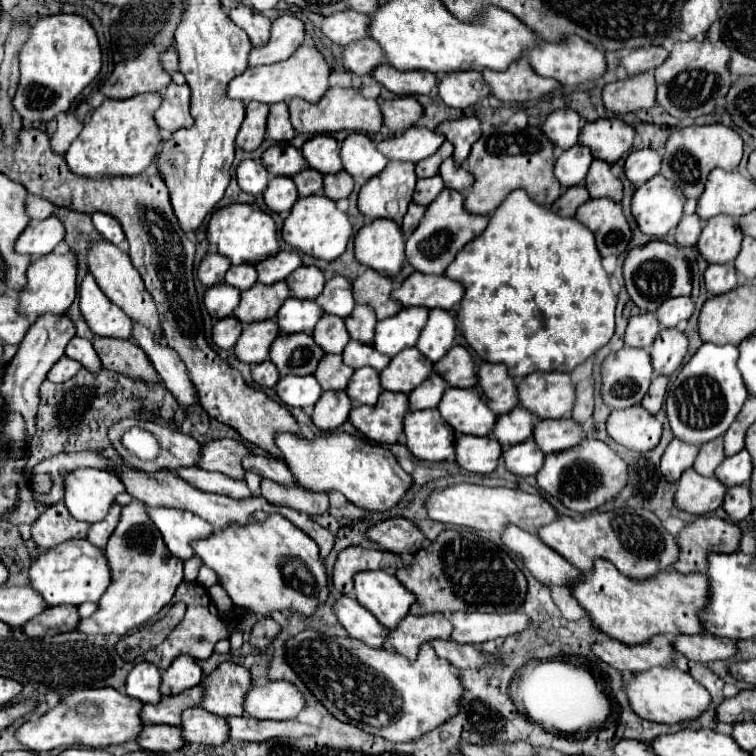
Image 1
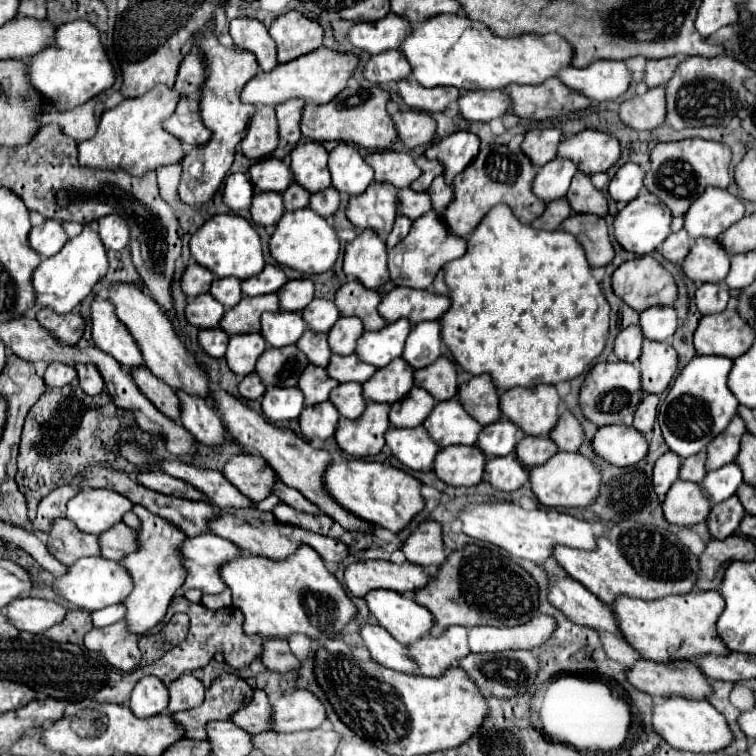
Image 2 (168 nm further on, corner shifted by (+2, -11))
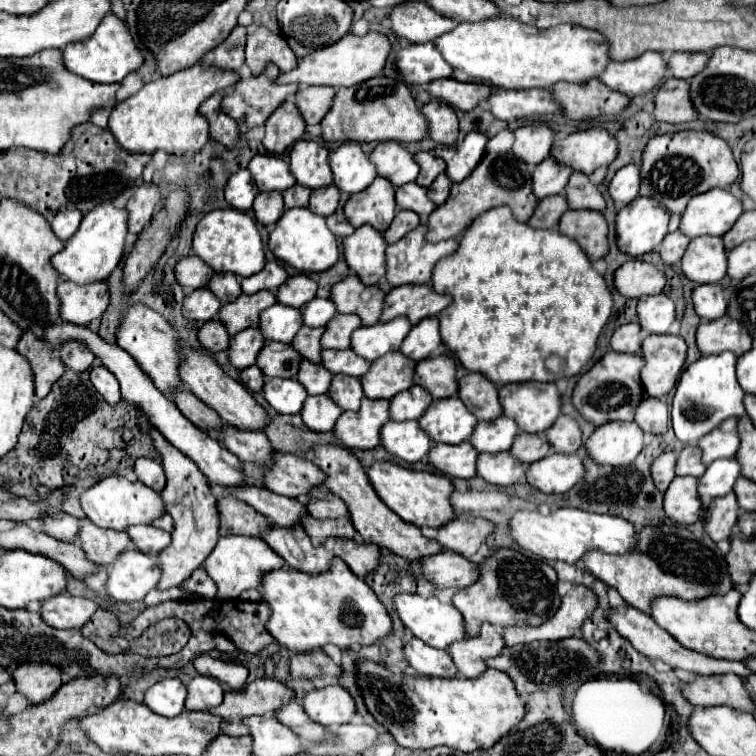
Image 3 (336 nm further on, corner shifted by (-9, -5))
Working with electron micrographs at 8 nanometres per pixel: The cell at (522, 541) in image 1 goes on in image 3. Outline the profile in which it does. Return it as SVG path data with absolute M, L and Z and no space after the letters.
M628 607L626 613L618 613L616 609L610 611L610 621L612 625L624 633L624 637L646 657L650 659L660 659L664 661L668 667L672 669L686 669L686 671L692 671L696 675L726 675L726 673L734 673L742 679L750 677L752 671L742 663L742 661L728 661L728 659L714 659L714 657L708 657L708 655L702 655L702 653L696 653L696 651L690 651L686 647L682 647L668 631L664 631L660 625L656 625L652 621L652 617L648 613L642 613L634 607Z

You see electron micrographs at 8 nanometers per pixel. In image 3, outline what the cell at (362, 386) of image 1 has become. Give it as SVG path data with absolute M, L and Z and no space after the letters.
M334 375L328 397L342 409L342 411L356 411L360 409L360 401L364 397L360 379L350 375Z

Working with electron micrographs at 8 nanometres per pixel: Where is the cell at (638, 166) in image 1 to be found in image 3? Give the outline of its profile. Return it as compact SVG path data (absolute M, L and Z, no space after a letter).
M626 165L620 171L616 171L614 179L608 185L608 193L616 203L630 203L638 197L640 189L640 167L638 165Z

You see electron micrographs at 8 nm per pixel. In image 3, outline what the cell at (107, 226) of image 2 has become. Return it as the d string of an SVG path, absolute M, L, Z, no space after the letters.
M142 181L138 191L134 193L134 197L126 205L130 233L138 235L148 225L148 221L152 219L152 213L156 209L156 205L160 203L160 199L162 199L160 187L156 183L144 183Z

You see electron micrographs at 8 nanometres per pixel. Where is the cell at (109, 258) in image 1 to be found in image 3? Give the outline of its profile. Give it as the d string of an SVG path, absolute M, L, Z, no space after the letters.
M182 349L180 375L182 375L184 387L192 391L200 401L204 401L210 409L214 409L224 423L234 425L236 429L244 429L244 431L262 431L268 425L266 411L254 401L248 389L242 383L230 379L210 355L198 353L192 349Z

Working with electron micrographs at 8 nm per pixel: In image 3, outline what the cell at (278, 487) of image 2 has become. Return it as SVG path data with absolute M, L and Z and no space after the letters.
M314 487L310 491L312 501L308 505L308 511L316 519L338 519L338 517L350 517L348 507L344 501L332 493L320 493L320 487Z

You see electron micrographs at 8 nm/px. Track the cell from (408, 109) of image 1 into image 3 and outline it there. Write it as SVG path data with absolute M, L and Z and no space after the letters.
M438 99L422 107L422 115L430 123L430 139L442 145L454 145L458 139L458 117L454 109Z

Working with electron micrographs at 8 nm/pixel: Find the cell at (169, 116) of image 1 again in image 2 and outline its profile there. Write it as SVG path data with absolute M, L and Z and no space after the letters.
M183 97L175 113L163 121L163 129L189 145L203 145L209 141L211 131L201 123L199 101Z

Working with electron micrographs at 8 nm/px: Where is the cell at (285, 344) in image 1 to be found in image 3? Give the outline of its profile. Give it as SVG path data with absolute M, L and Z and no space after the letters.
M266 343L258 357L256 357L256 365L260 367L260 371L264 373L264 377L296 377L296 369L300 367L300 353L296 353L296 349L292 349L292 345L286 343Z

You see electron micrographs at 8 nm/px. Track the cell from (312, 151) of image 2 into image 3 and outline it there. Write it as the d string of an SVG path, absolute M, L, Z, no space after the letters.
M296 141L290 151L290 173L296 183L308 189L326 187L332 183L328 165L328 149L316 141Z

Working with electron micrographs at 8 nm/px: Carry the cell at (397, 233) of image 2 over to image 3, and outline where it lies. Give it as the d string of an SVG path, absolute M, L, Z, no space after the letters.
M398 211L394 221L390 223L390 227L386 229L384 233L384 239L388 243L394 243L394 241L400 241L408 231L416 229L420 225L420 217L412 211Z

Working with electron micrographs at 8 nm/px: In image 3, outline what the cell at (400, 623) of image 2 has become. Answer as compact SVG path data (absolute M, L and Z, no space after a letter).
M396 595L394 597L396 603L396 611L402 619L402 623L412 631L414 637L422 639L424 643L428 643L430 647L436 649L448 649L452 643L466 639L466 629L464 629L464 617L458 613L458 609L450 603L442 603L438 597L420 597L420 595Z

